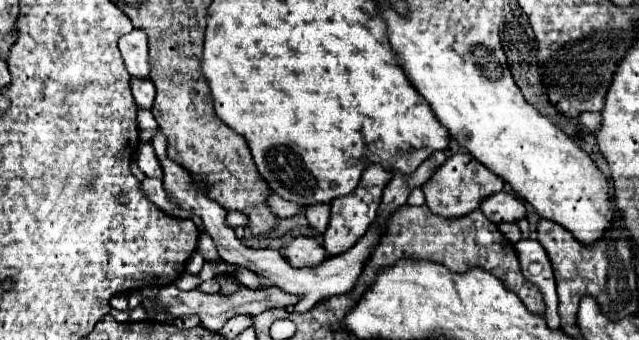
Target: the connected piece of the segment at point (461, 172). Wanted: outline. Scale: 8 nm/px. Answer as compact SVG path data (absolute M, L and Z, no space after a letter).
M455 154L431 176L429 182L423 184L421 190L425 192L425 204L429 206L429 210L441 218L451 220L451 218L461 218L461 216L467 216L469 212L475 212L485 198L501 192L503 186L505 182L497 174L487 170L481 162L477 162L473 156Z

